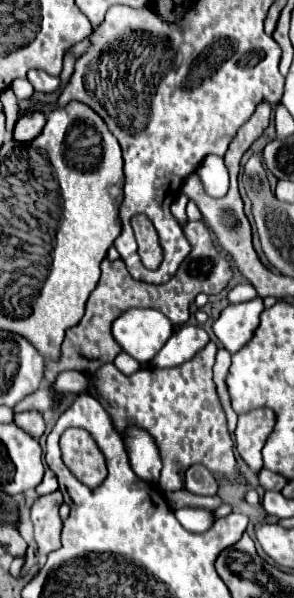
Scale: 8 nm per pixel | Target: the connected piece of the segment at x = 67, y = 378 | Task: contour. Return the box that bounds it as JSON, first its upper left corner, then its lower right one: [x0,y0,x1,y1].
[54,371,86,394]

